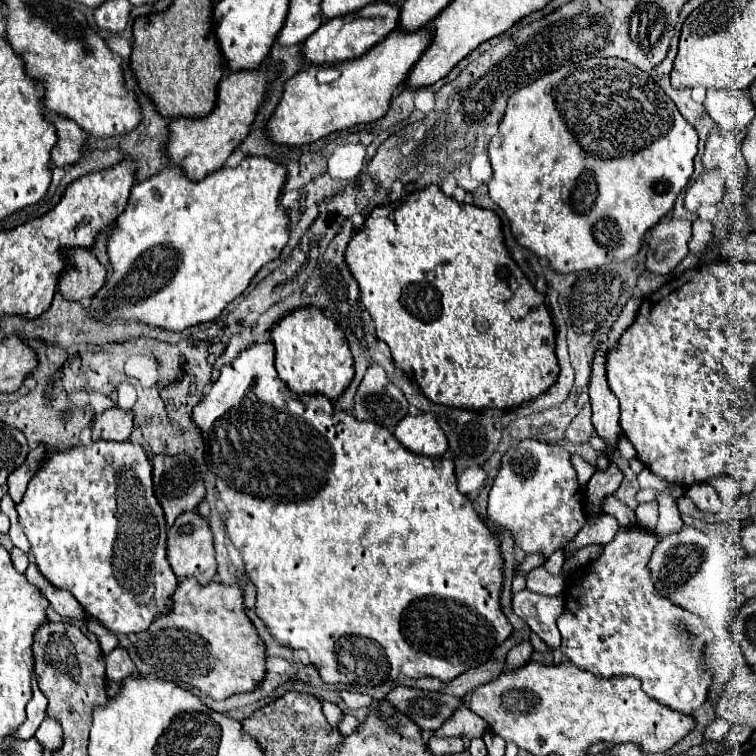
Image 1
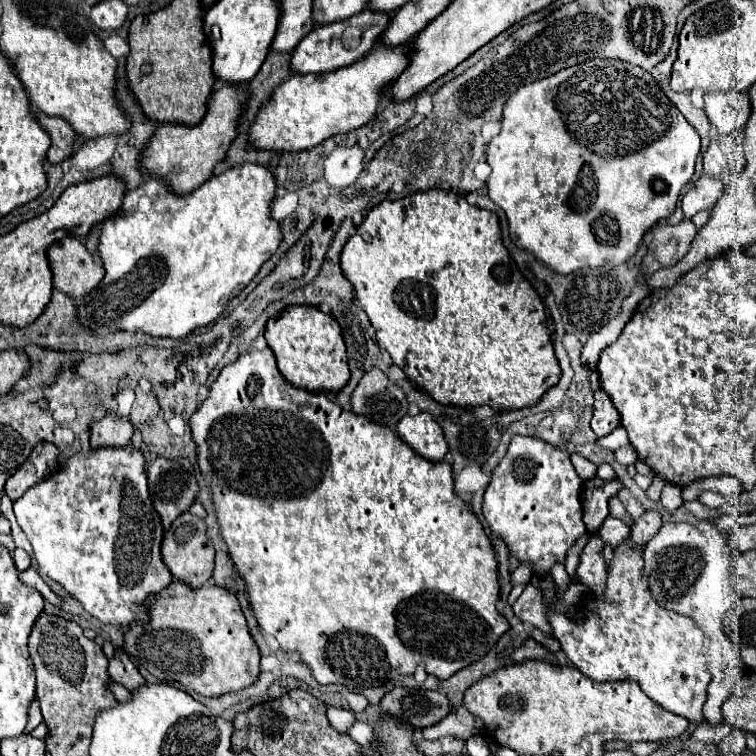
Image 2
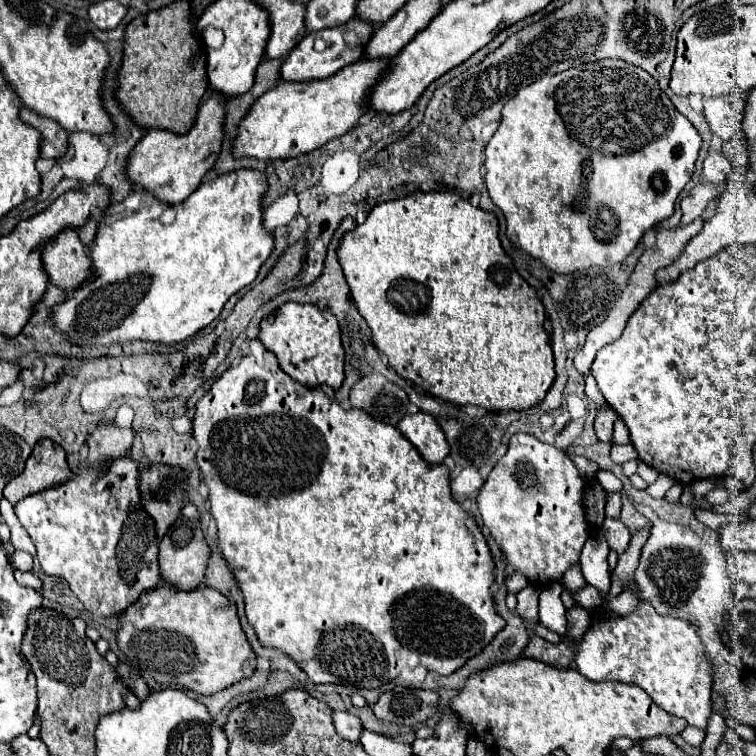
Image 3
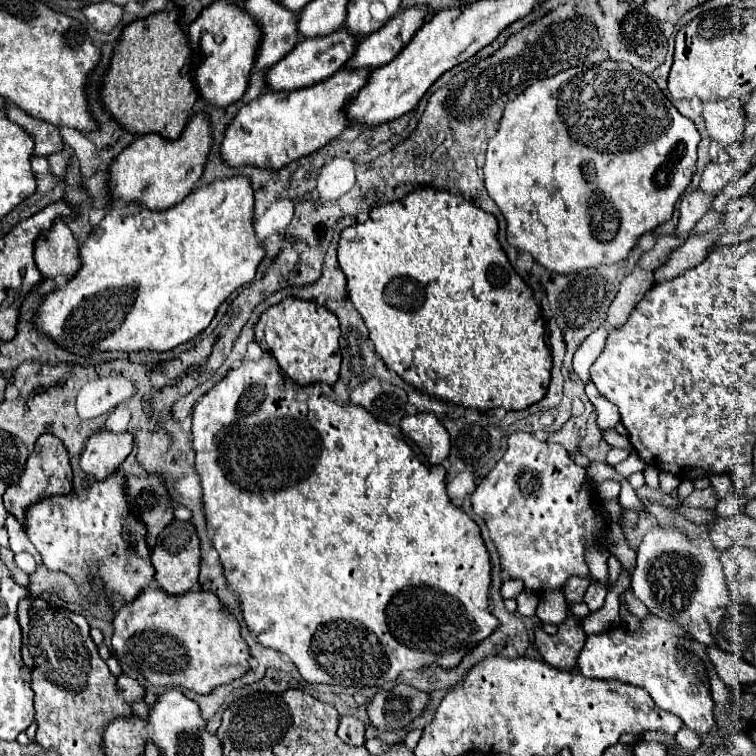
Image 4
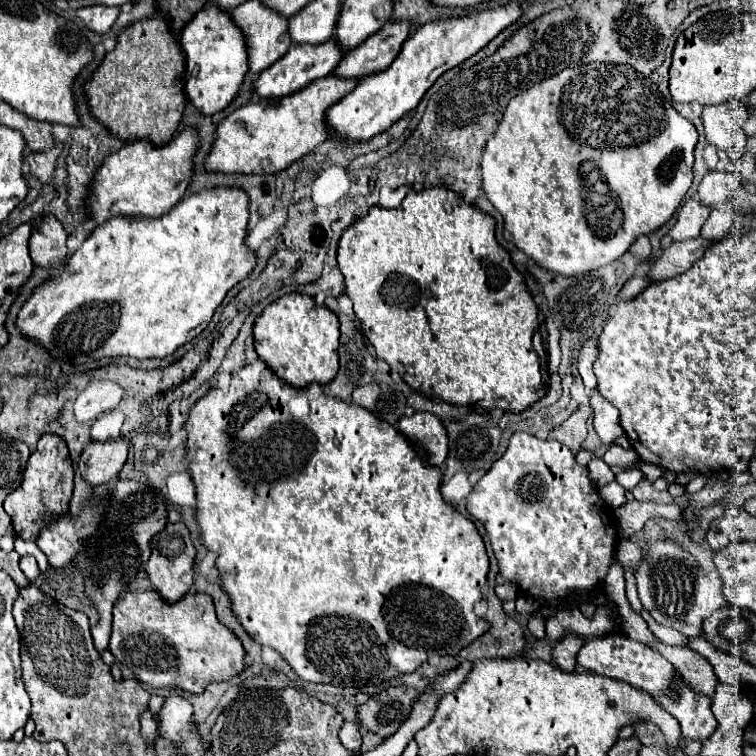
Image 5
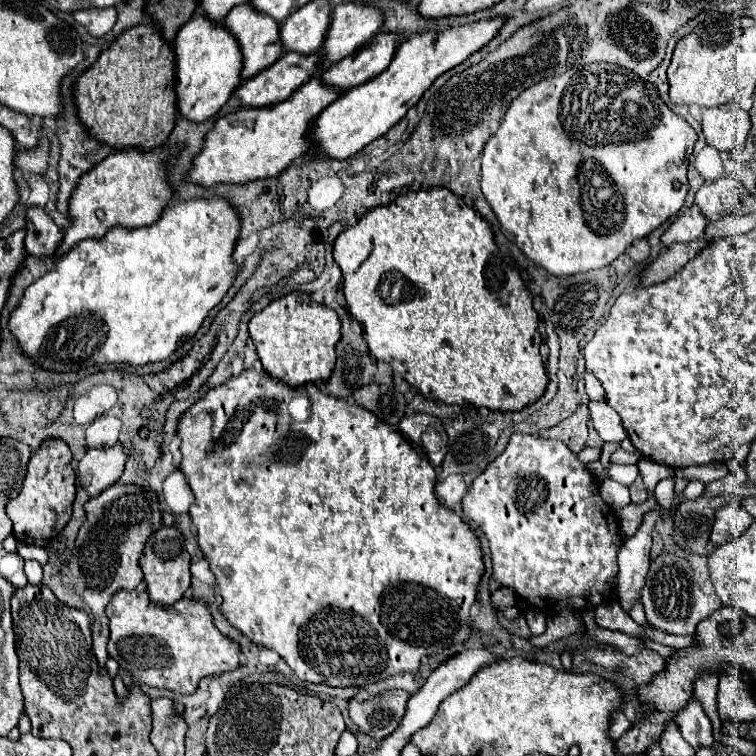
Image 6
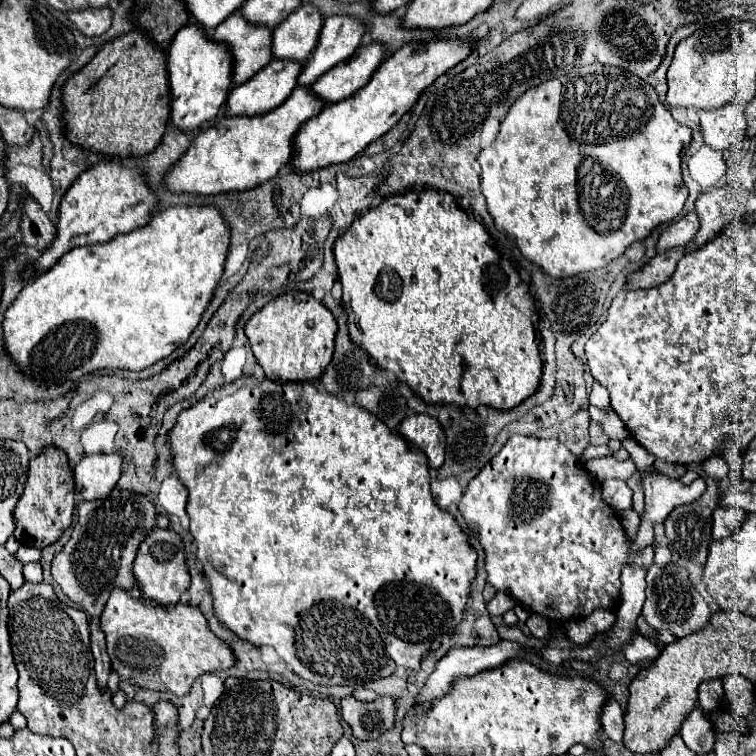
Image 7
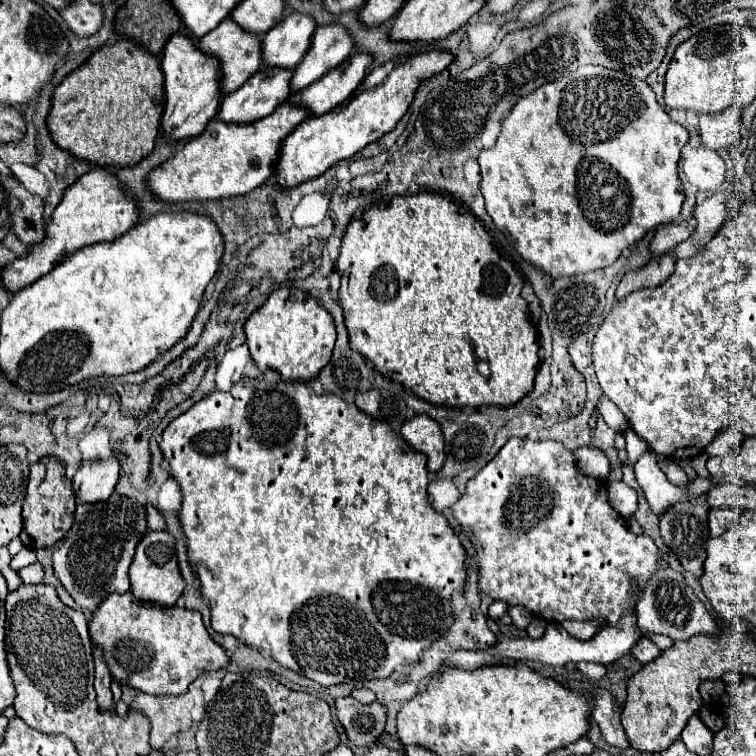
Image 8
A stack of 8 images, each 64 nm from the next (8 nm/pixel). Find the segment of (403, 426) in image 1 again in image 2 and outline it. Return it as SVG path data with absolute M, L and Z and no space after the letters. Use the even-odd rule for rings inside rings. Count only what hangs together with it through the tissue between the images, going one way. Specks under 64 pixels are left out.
M428 412L404 416L398 422L396 432L404 442L408 442L408 446L412 446L422 458L430 462L440 462L448 452L444 434L436 424L436 420L432 418L432 414Z

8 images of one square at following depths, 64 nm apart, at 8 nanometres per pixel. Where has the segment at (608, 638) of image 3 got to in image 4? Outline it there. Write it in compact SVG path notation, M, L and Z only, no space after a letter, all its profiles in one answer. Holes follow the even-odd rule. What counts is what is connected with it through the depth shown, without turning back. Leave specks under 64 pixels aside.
M648 616L642 620L642 634L632 634L626 628L606 630L602 634L590 634L586 638L584 650L578 656L578 668L584 676L602 678L602 680L620 680L632 686L644 688L656 706L666 712L676 714L684 726L696 732L700 738L706 738L710 730L716 726L714 720L714 700L710 690L702 684L696 672L700 670L684 670L678 664L676 654L686 650L678 646L678 636L688 636L680 626L672 622L662 622L656 616Z

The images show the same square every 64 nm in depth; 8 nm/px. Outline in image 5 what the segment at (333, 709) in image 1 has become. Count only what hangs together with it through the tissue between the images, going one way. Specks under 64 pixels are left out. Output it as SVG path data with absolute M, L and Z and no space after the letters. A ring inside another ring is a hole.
M346 722L340 730L340 742L344 744L344 748L348 752L358 752L360 750L360 744L362 744L362 738L360 738L360 732L358 732L358 724L356 722Z

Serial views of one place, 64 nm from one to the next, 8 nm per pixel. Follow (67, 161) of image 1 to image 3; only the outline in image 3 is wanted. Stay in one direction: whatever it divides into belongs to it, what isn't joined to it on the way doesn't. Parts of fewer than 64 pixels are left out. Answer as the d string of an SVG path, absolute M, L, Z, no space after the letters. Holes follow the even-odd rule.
M20 108L20 120L36 128L42 136L40 140L40 158L60 158L68 148L68 132L50 118L38 116L28 108Z

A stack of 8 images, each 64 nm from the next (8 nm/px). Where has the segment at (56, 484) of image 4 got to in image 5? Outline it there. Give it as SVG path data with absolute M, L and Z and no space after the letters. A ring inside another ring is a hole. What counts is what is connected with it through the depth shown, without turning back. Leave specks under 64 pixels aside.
M44 434L44 438L40 438L36 450L32 452L32 456L28 460L22 486L4 500L4 510L12 518L14 532L20 538L36 542L40 536L40 530L48 522L54 522L54 520L62 518L64 514L68 514L72 488L74 488L72 476L74 476L72 460L70 460L66 442L56 434Z

